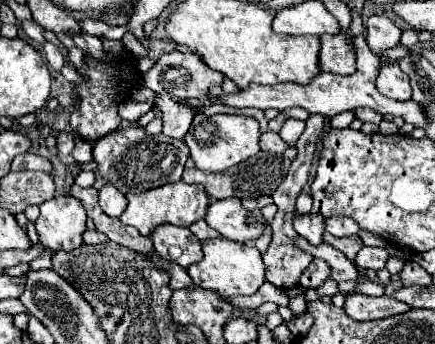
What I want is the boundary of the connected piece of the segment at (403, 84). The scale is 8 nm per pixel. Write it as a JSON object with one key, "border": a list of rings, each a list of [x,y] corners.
{"border":[[[398,63],[384,65],[376,79],[376,89],[394,101],[408,101],[412,97],[408,75],[398,67]]]}

